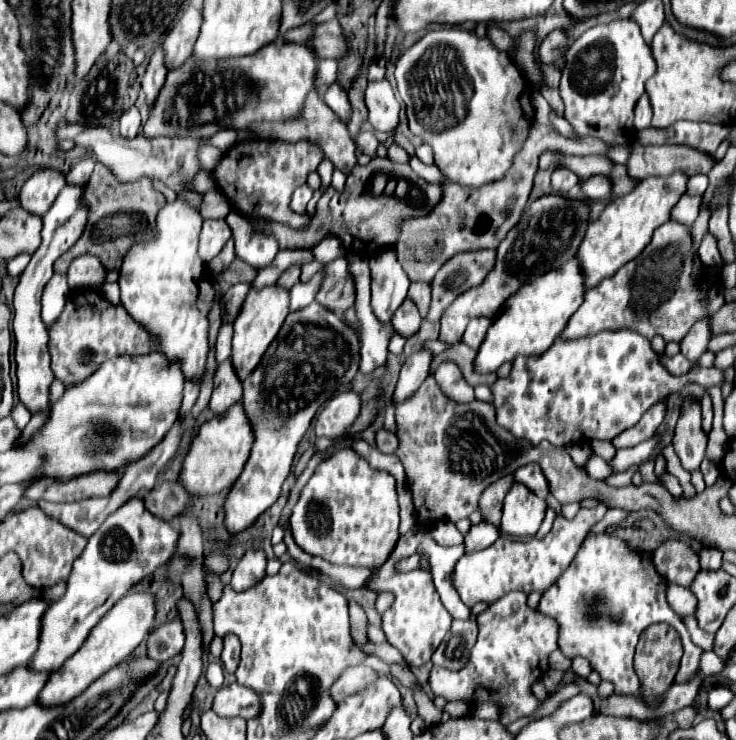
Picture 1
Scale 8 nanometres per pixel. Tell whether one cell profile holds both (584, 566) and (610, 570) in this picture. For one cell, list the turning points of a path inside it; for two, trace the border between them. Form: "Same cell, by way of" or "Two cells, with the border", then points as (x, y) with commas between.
Same cell, by way of (598, 563)

